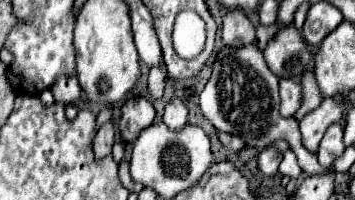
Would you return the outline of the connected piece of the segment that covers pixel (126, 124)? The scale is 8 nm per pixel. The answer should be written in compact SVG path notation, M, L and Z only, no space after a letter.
M132 97L122 105L122 117L120 117L120 133L122 139L132 143L138 133L154 123L156 109L146 97Z

